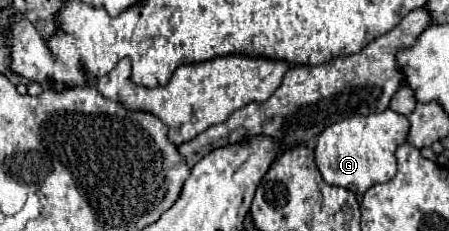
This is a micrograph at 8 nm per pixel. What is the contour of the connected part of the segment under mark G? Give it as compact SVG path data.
M386 109L382 113L352 115L328 125L316 143L316 165L326 183L352 193L366 193L372 185L386 183L396 175L396 147L406 143L408 117Z

